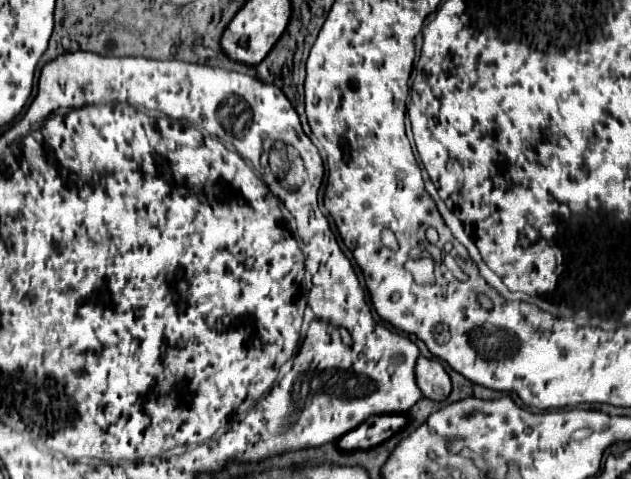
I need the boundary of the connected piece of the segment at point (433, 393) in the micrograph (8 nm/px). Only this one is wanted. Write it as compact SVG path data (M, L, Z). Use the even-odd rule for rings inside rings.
M419 355L415 363L415 377L417 387L429 399L443 401L451 393L451 379L437 359L425 359L423 355Z

